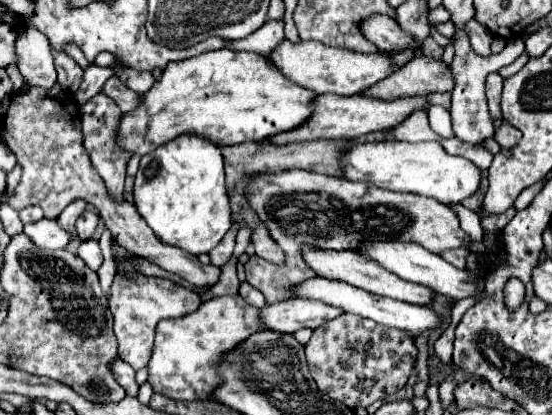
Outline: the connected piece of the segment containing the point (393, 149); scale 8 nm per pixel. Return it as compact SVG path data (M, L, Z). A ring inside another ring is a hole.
M381 141L363 143L347 151L341 159L345 177L349 181L373 183L381 189L417 193L433 197L439 203L455 205L477 193L481 183L481 169L465 157L449 155L437 141L431 143L403 143L403 141Z

